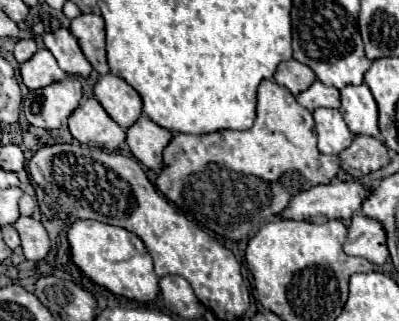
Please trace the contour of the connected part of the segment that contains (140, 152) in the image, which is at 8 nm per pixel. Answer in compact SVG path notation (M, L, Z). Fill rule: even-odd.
M141 116L133 126L125 130L127 146L133 156L143 162L151 170L159 170L163 166L161 152L171 140L171 132L151 122L147 116Z

